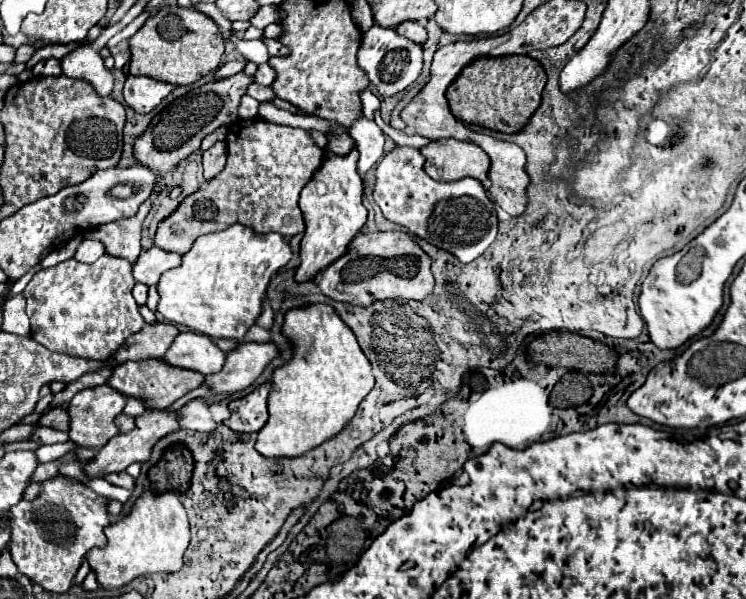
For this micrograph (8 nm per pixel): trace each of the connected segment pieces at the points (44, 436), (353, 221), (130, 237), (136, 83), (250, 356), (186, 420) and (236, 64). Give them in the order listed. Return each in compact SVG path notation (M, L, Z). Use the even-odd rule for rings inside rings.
M38 428L36 434L32 436L32 440L40 440L42 444L54 444L54 442L68 442L68 432L60 432L60 430L54 430L54 428Z
M356 148L348 156L336 156L332 152L326 152L322 168L300 192L298 206L306 220L306 234L300 244L300 266L296 268L294 276L298 284L314 280L334 260L344 256L348 252L348 244L366 222L368 210L362 204L362 178L356 170L356 162Z
M160 188L158 192L154 192L148 202L144 202L138 210L138 214L134 214L132 218L124 218L124 220L116 220L112 224L104 224L104 226L98 226L96 230L88 230L88 234L84 234L84 238L92 238L92 240L98 240L104 244L104 254L110 254L110 256L118 256L118 258L126 258L130 264L136 264L136 258L140 256L140 230L142 230L142 220L144 216L148 214L148 210L152 208L152 200L160 194Z
M128 76L122 94L134 112L146 114L152 112L172 90L174 90L172 84L148 76Z
M242 342L236 350L228 352L222 372L206 376L206 384L212 388L212 394L228 394L244 390L252 386L264 372L264 368L278 356L280 352L276 344Z
M202 398L188 402L184 408L184 418L180 418L182 426L190 428L190 430L198 430L198 432L214 432L218 428L218 422L212 418L212 414L208 412L206 402L202 402Z
M242 58L240 60L230 60L230 62L226 62L224 66L218 68L216 78L226 78L226 76L232 76L236 72L242 72L244 66L246 66L246 60L242 60Z

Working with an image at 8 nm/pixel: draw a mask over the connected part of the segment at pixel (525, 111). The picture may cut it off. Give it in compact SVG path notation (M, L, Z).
M502 56L502 58L480 58L468 64L460 76L450 84L446 98L452 114L466 122L496 132L516 134L524 128L524 122L538 110L542 90L546 84L546 72L542 64L530 56Z

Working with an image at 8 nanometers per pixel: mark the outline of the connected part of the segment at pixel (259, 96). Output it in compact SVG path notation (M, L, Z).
M256 82L250 84L248 94L250 94L254 100L258 100L258 102L270 102L270 100L276 98L272 86L260 86L260 84L256 84Z

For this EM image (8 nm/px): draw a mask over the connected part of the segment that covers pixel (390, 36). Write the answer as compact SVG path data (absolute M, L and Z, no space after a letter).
M376 24L370 30L362 32L362 44L356 58L358 66L364 70L364 74L368 74L370 84L376 86L378 94L384 98L406 90L422 72L422 46L396 34L394 30L384 30Z

